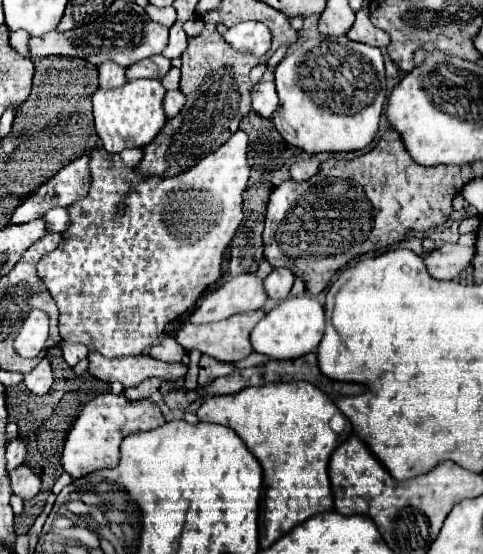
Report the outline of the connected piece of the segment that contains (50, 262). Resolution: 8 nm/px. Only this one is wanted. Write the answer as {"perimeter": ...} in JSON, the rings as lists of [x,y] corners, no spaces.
{"perimeter":[[[238,130],[216,152],[212,152],[210,156],[200,160],[196,166],[188,168],[184,174],[176,174],[172,178],[142,176],[142,174],[138,174],[138,168],[124,166],[118,154],[110,154],[102,146],[92,150],[88,166],[90,166],[90,176],[92,176],[90,192],[88,192],[88,196],[84,200],[78,200],[72,206],[68,206],[70,226],[62,234],[62,242],[56,246],[56,250],[52,250],[52,252],[48,252],[48,254],[44,254],[40,258],[40,262],[38,262],[38,276],[40,276],[40,280],[46,286],[46,290],[52,294],[52,298],[58,304],[58,310],[60,310],[60,336],[62,336],[62,340],[84,344],[90,352],[98,350],[98,354],[102,354],[106,358],[142,354],[146,348],[150,348],[158,340],[158,336],[164,332],[168,322],[176,320],[190,306],[194,306],[194,302],[204,294],[204,290],[208,286],[212,286],[214,282],[218,282],[220,276],[222,276],[224,252],[230,246],[230,242],[232,242],[232,238],[234,238],[234,234],[236,234],[236,230],[238,230],[238,226],[242,222],[242,192],[246,190],[246,182],[248,182],[248,176],[250,176],[250,166],[248,166],[248,136],[242,130]]]}

